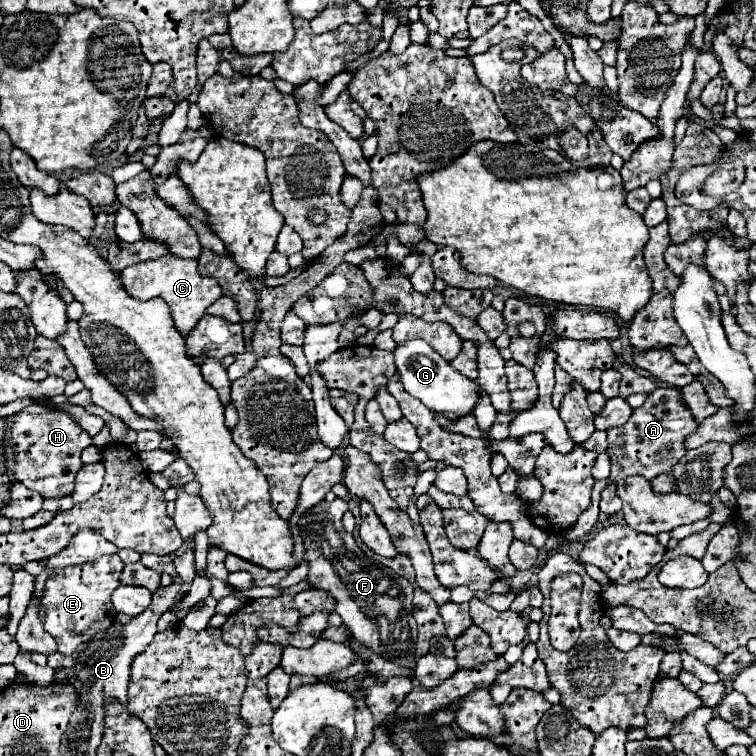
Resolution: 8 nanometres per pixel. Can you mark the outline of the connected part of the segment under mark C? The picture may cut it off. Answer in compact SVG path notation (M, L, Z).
M174 254L150 262L132 264L124 272L120 272L120 280L124 284L124 290L136 300L162 298L170 306L174 326L182 336L188 336L196 326L196 322L206 314L206 308L222 296L222 288L216 282L216 278L200 276L198 260L184 260L176 258Z

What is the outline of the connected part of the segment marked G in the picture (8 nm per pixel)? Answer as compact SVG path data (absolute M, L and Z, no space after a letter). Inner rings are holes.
M410 340L406 344L396 346L394 360L396 360L396 370L400 374L404 390L410 392L414 398L422 400L422 404L432 412L446 412L446 414L458 414L458 416L466 416L474 412L474 406L480 400L480 384L476 384L476 380L464 378L424 340Z

